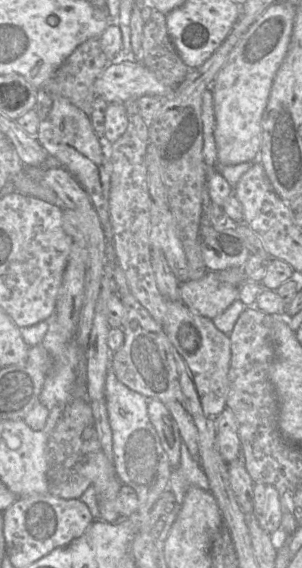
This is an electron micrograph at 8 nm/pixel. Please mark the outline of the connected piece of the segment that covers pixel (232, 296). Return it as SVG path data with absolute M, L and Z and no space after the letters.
M208 271L199 280L180 283L180 301L198 315L212 320L239 299L239 287L219 281L216 272Z

